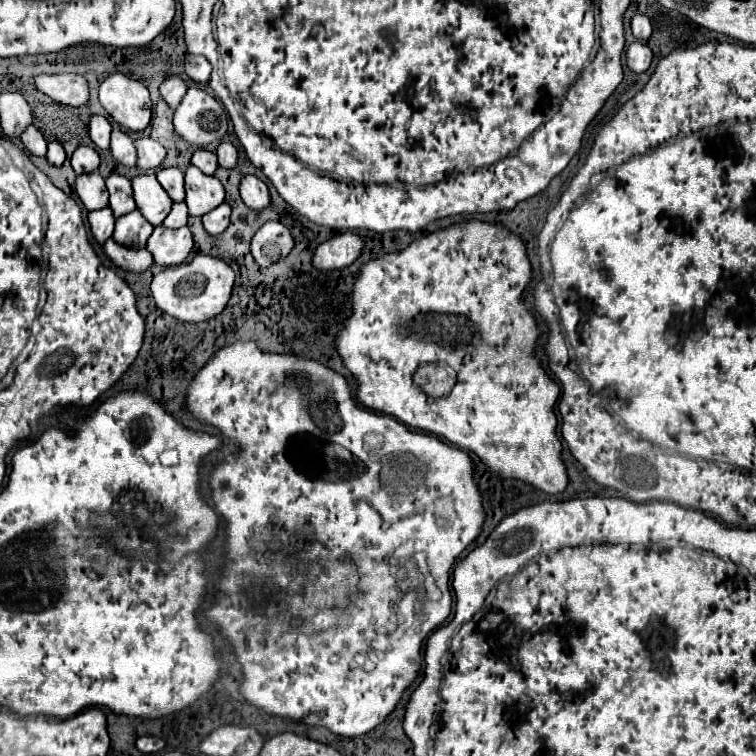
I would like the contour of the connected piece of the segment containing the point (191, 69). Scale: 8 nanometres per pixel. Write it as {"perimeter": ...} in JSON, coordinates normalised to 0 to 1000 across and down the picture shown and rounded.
{"perimeter":[[[250,71],[245,79],[245,95],[247,101],[261,108],[261,111],[274,111],[276,98],[279,98],[279,85],[269,74],[255,74]]]}

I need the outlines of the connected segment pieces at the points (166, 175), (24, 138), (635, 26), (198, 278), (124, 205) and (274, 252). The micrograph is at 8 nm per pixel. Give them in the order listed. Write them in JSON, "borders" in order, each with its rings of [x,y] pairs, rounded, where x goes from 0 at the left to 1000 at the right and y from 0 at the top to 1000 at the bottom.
{"borders":[[[[216,222],[216,225],[208,228],[208,238],[224,254],[229,267],[242,267],[245,265],[242,225],[237,225],[237,222]]],[[[38,167],[30,177],[28,177],[28,188],[33,190],[33,196],[46,204],[46,206],[60,206],[62,204],[62,188],[54,180],[54,175],[46,167]]],[[[840,19],[837,26],[835,26],[835,40],[837,40],[837,48],[843,53],[856,56],[861,50],[861,29],[858,29],[858,24],[851,21],[851,19]]],[[[261,336],[253,347],[226,352],[216,360],[210,360],[200,373],[200,389],[205,394],[205,402],[231,418],[239,426],[269,426],[276,421],[284,421],[298,407],[306,381],[308,381],[311,360],[306,352],[300,352],[295,344],[282,339],[266,339]]],[[[147,230],[142,238],[142,251],[147,257],[144,262],[144,275],[149,278],[149,286],[157,288],[157,286],[165,286],[171,280],[176,280],[181,272],[179,272],[179,265],[176,265],[176,251],[173,251],[173,241],[165,235],[165,233],[157,233],[157,230]]],[[[372,294],[348,296],[332,317],[332,336],[343,352],[358,352],[374,344],[385,328],[388,312]]]]}

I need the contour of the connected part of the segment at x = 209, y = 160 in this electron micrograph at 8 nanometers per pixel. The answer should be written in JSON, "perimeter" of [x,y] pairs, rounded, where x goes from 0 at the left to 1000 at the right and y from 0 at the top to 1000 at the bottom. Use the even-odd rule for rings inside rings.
{"perimeter":[[[261,198],[261,201],[255,204],[253,214],[255,214],[255,220],[261,220],[261,222],[263,222],[269,230],[274,230],[274,233],[284,230],[284,225],[290,222],[290,217],[287,217],[287,204],[284,204],[284,201],[276,201],[276,198]]]}

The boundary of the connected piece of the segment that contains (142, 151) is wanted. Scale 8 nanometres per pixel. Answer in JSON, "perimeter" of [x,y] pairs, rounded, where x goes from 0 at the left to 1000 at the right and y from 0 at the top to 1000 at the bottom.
{"perimeter":[[[184,183],[184,185],[179,185],[179,193],[181,193],[181,206],[184,206],[181,220],[189,225],[210,222],[221,206],[218,193],[205,188],[202,183]]]}

